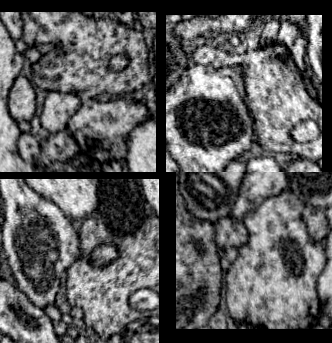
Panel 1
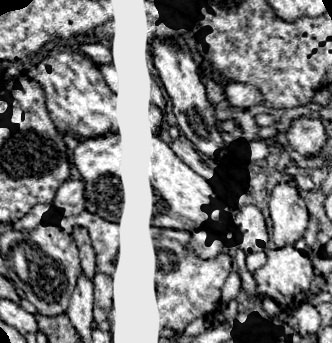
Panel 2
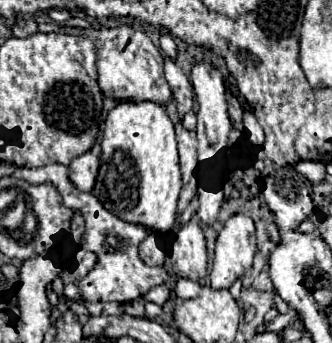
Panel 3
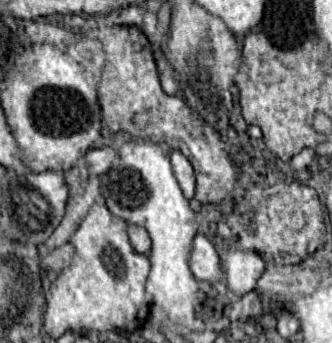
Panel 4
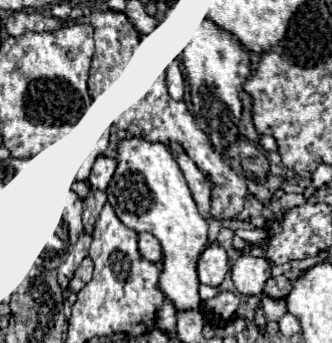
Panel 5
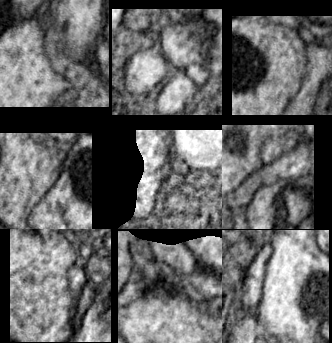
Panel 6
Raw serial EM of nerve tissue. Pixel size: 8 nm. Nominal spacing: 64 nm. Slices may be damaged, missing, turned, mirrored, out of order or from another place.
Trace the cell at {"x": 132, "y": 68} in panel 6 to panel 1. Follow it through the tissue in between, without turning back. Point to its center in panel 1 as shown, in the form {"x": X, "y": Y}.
{"x": 59, "y": 107}

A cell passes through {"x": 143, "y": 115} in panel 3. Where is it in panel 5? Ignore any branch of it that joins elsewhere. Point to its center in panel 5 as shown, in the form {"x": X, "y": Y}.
{"x": 147, "y": 190}

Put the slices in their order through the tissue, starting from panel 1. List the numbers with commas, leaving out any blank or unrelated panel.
1, 4, 5, 6, 2, 3

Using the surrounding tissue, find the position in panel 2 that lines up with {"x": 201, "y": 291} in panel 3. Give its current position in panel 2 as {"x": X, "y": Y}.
{"x": 265, "y": 255}

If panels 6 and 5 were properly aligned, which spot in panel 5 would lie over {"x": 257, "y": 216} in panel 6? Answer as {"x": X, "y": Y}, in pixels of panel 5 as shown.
{"x": 72, "y": 209}

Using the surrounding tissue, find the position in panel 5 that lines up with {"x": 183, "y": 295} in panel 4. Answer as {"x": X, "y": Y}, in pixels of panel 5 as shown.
{"x": 192, "y": 303}

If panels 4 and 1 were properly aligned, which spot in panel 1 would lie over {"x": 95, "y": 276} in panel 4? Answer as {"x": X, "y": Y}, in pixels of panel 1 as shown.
{"x": 272, "y": 265}

